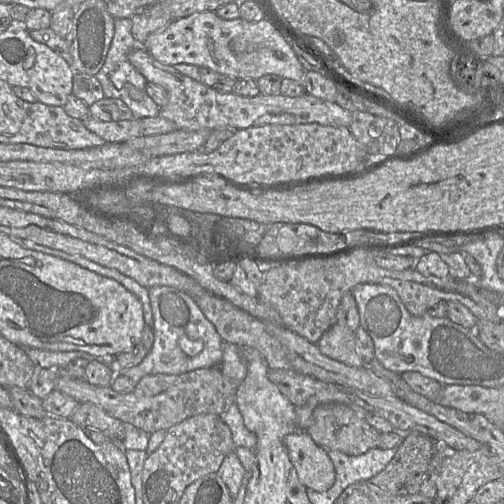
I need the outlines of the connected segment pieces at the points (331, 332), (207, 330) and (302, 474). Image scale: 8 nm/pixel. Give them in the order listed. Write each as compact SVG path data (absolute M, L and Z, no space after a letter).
M335 323L317 342L319 350L329 358L350 366L365 366L356 351L356 335L344 325Z
M39 249L39 252L70 261L100 276L113 279L139 299L145 325L153 328L154 343L140 364L119 370L120 375L127 376L135 385L147 375L180 375L197 369L220 368L223 360L223 341L193 299L182 291L167 286L147 289L119 271L104 267L79 255L71 255L55 249L44 249L44 251Z
M306 431L288 434L283 442L298 478L306 488L325 492L333 486L334 464L327 451L315 444Z

